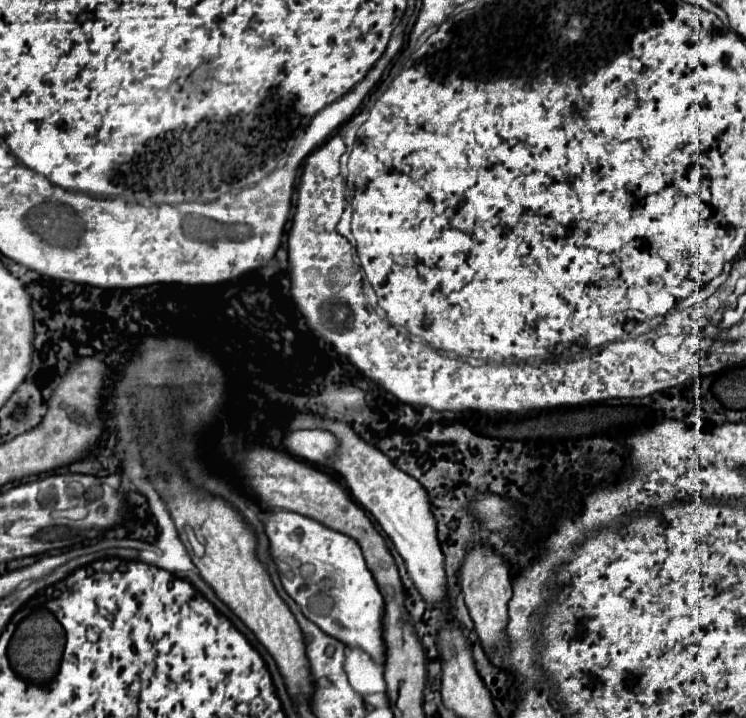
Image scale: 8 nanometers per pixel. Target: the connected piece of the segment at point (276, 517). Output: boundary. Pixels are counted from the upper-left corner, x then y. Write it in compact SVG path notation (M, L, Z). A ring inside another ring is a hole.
M275 511L263 519L263 525L269 539L269 553L277 565L281 585L285 587L287 595L297 605L301 605L303 615L327 635L339 639L347 647L363 649L377 663L383 663L383 597L371 571L365 565L359 545L351 537L299 513ZM323 579L327 581L325 587L319 585Z

